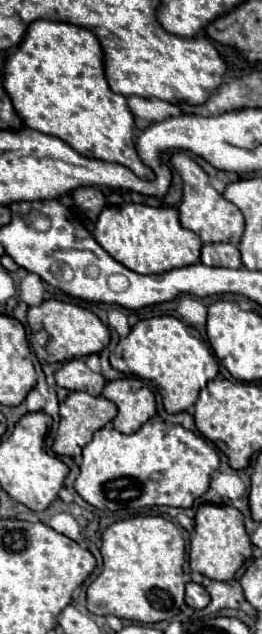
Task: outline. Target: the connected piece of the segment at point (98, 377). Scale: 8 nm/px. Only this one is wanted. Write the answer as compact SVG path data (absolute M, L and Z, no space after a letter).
M71 359L63 363L61 369L55 373L55 381L59 387L65 387L69 391L85 391L93 397L99 397L107 383L101 373L91 371L81 359Z

